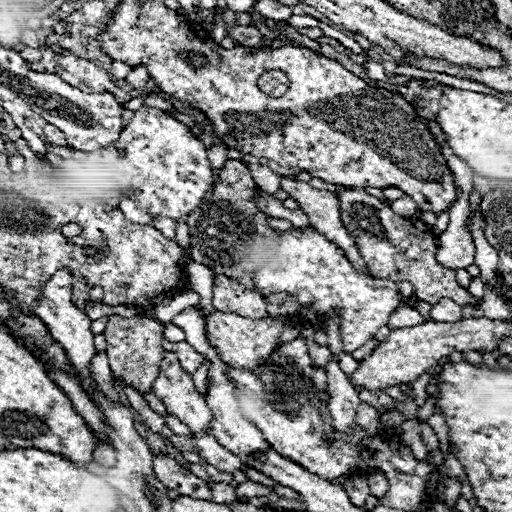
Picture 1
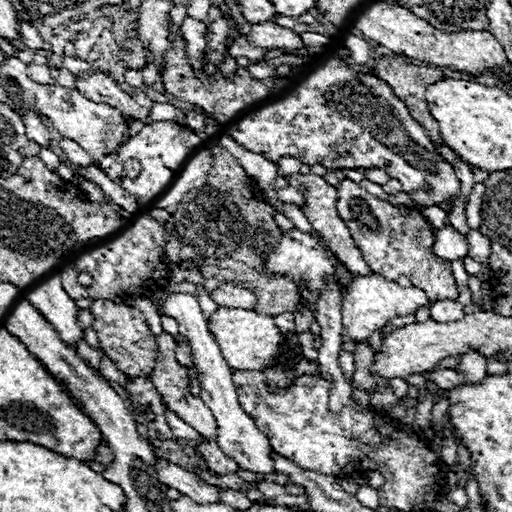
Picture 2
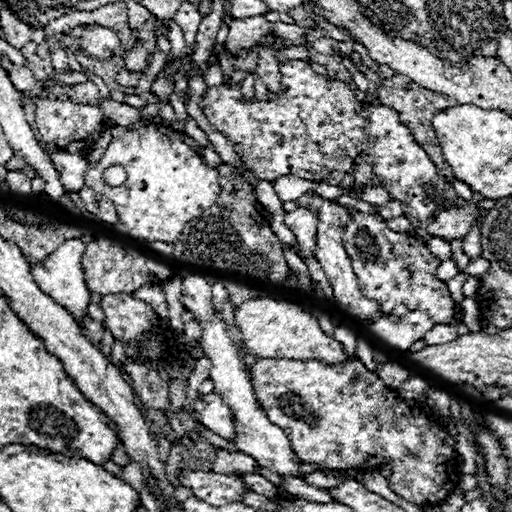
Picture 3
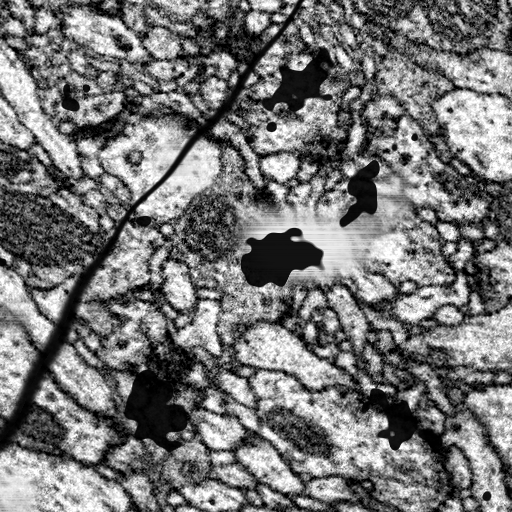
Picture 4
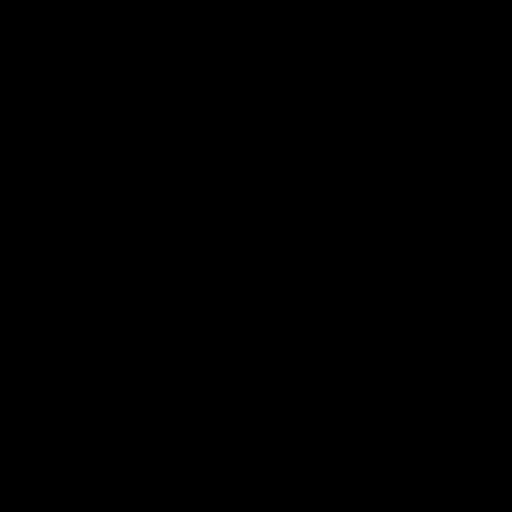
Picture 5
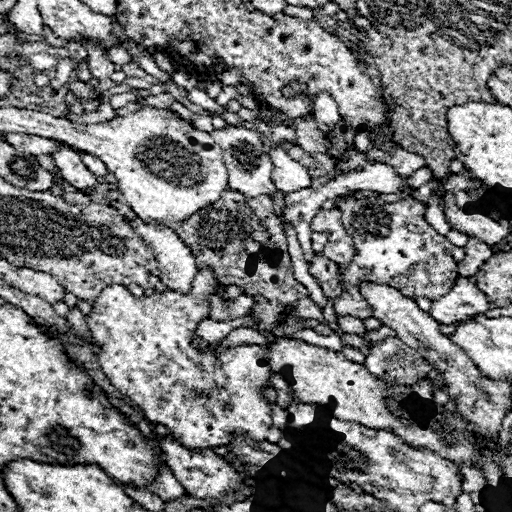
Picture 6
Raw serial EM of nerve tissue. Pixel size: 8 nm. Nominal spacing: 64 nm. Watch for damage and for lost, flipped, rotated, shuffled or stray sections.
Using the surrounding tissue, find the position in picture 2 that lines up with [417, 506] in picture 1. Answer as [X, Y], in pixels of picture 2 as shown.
[414, 502]

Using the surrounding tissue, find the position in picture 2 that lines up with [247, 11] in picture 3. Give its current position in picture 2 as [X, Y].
[264, 15]

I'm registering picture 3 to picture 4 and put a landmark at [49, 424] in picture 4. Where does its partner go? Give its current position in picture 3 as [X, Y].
[68, 427]

